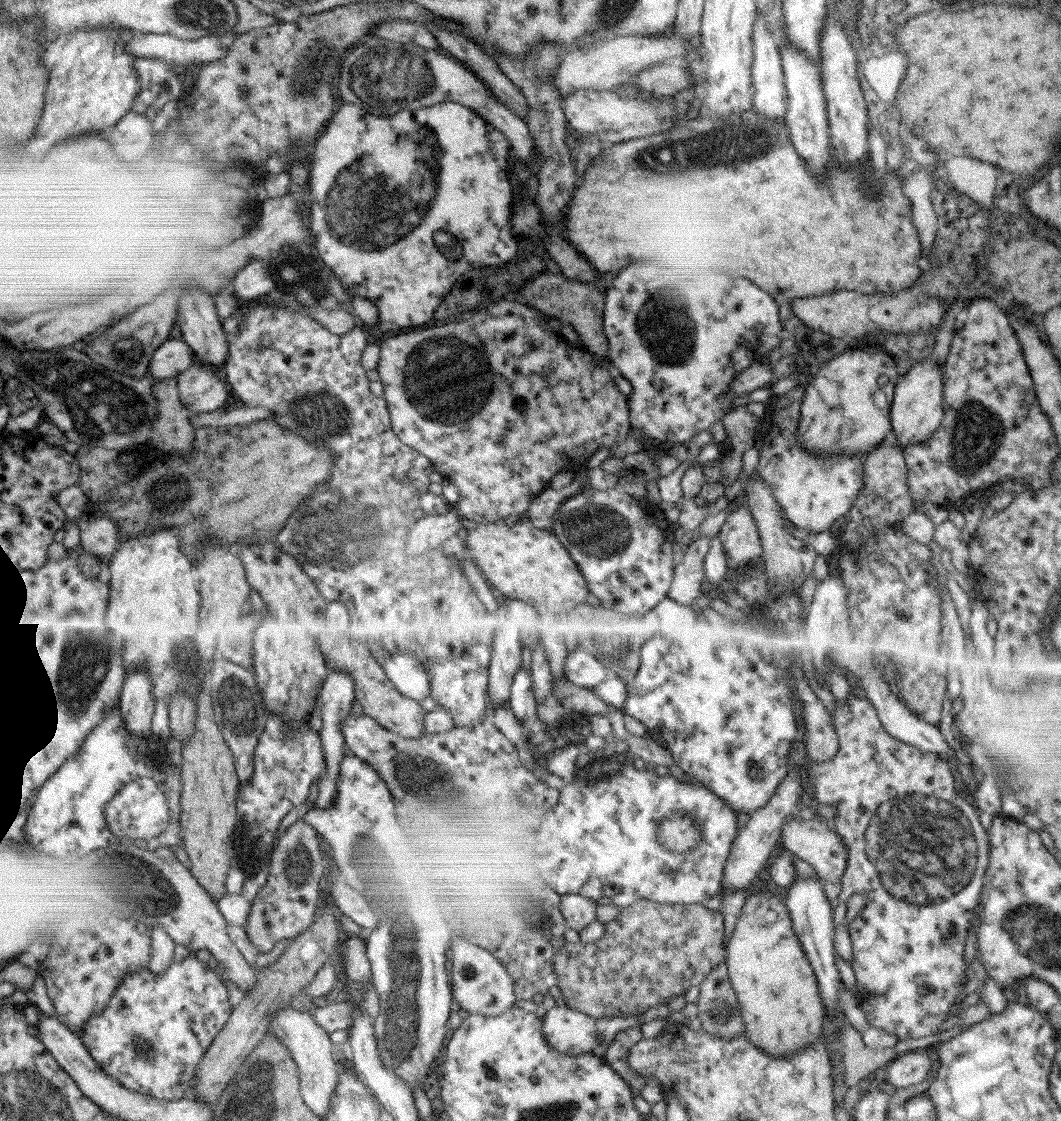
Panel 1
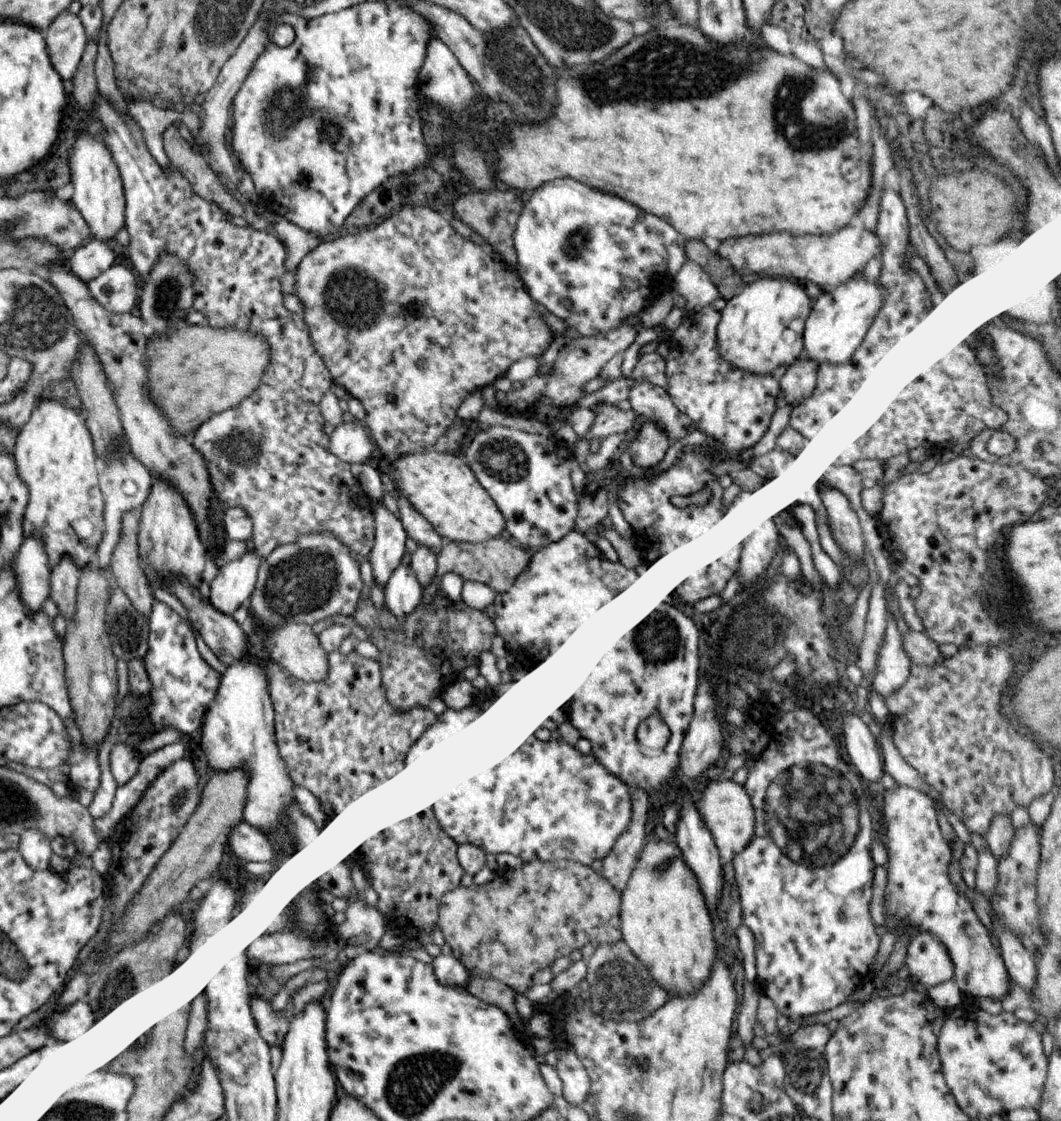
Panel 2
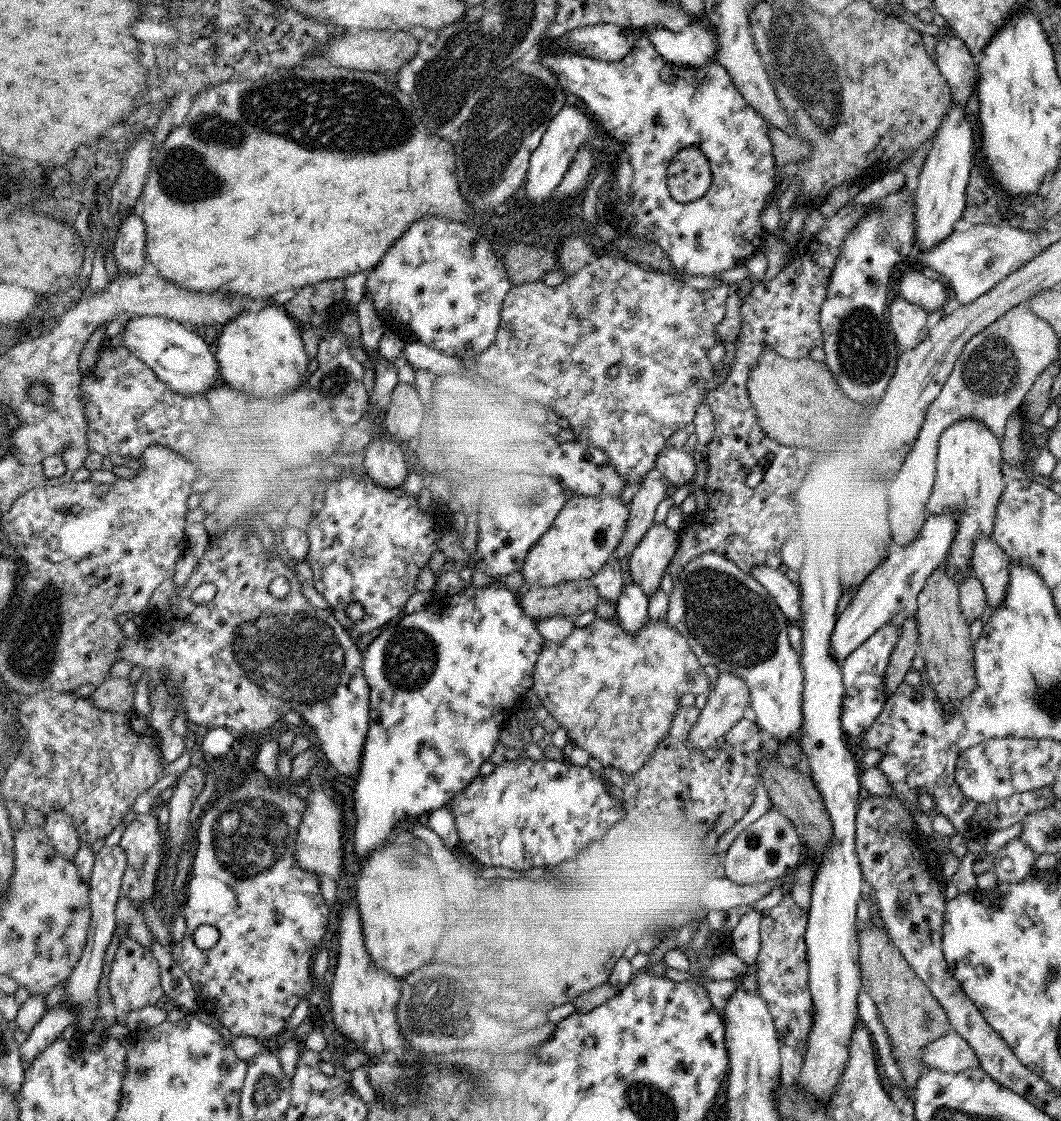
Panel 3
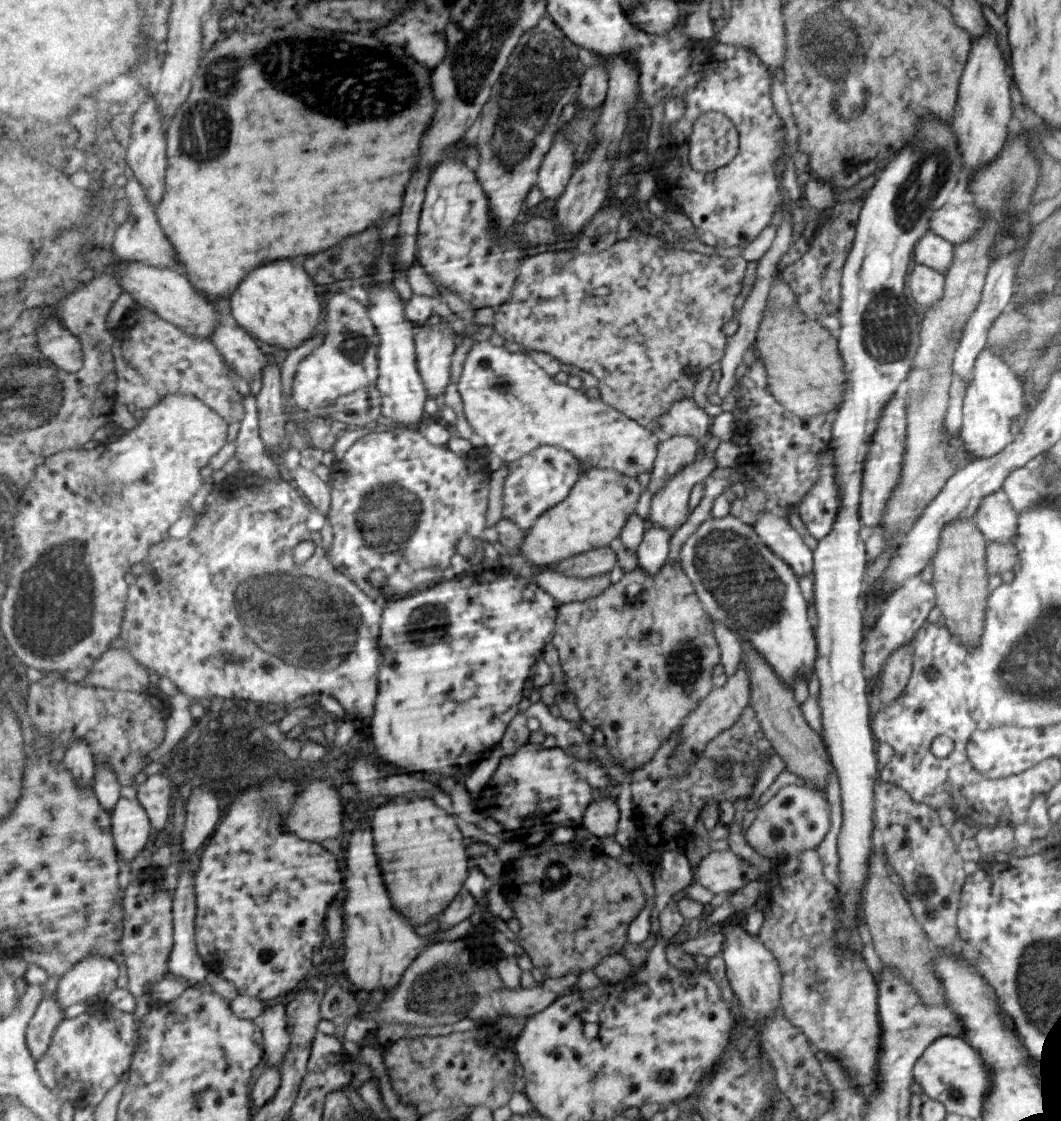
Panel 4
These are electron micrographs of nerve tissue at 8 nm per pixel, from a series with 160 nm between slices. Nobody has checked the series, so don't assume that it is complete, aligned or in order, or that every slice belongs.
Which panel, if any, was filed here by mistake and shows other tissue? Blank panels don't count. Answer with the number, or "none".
none

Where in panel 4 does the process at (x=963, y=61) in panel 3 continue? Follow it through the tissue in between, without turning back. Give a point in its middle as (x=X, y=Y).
(x=966, y=13)

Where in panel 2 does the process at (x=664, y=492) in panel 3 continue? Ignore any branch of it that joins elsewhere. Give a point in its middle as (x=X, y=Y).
(x=416, y=526)

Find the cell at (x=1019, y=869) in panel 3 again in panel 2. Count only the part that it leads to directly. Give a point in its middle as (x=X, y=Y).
(x=35, y=847)

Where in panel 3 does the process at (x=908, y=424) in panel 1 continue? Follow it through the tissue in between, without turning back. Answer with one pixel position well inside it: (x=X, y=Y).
(x=177, y=355)

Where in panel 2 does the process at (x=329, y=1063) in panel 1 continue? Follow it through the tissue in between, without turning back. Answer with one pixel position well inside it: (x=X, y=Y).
(x=197, y=1028)

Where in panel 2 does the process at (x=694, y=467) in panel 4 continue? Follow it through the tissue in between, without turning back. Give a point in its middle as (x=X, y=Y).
(x=387, y=556)

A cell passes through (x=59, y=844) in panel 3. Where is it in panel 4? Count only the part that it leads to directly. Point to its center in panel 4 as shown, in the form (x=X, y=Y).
(x=78, y=760)

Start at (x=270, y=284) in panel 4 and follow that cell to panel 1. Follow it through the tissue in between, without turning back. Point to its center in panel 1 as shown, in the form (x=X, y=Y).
(x=847, y=409)

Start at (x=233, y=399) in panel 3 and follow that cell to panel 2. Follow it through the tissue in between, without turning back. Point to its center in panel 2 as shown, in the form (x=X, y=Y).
(x=798, y=383)

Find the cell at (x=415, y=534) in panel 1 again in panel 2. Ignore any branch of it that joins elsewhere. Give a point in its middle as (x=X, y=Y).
(x=351, y=443)

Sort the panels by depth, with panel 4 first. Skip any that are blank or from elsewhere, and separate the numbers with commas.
4, 3, 2, 1

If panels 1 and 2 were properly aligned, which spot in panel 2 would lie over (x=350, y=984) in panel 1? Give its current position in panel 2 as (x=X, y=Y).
(x=225, y=906)

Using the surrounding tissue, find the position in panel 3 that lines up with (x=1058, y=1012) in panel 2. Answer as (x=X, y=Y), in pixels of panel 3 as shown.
(x=4, y=1036)

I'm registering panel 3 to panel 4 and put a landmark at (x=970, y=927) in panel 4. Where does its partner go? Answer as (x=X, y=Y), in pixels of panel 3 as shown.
(x=960, y=950)

